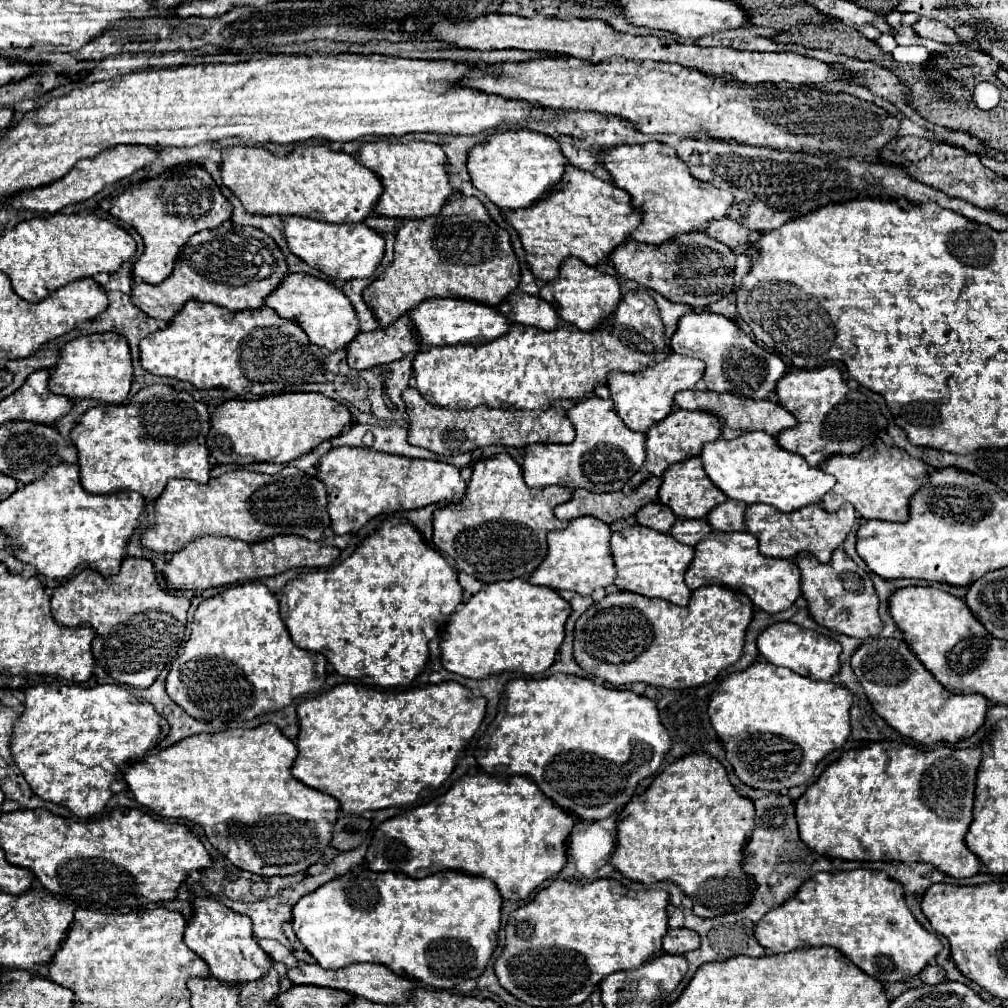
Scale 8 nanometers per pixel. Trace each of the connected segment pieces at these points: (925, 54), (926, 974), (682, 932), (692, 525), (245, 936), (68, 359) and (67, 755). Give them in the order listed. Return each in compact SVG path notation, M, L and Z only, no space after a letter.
M897 46L891 54L897 62L907 64L925 64L931 58L931 52L925 46Z
M929 964L921 974L919 978L925 982L925 984L937 984L937 982L943 982L945 980L945 970L937 964Z
M687 928L669 930L663 942L663 950L667 954L687 954L699 946L701 946L701 938L697 936L697 932L687 930Z
M677 518L673 528L671 528L671 536L683 544L689 544L689 546L697 546L711 532L713 532L713 528L706 519Z
M195 898L193 904L195 904L193 906L195 916L189 920L183 940L197 956L207 960L213 978L239 986L249 980L259 980L269 972L273 960L257 944L257 938L253 936L251 920L247 916L225 908L215 898Z
M91 334L69 340L61 350L61 360L57 362L51 378L49 390L53 394L69 396L71 400L99 400L105 404L125 402L133 380L131 350L125 336L117 334Z
M37 684L25 690L25 712L21 714L15 734L11 738L11 752L15 764L21 768L25 780L31 784L33 792L43 800L61 804L69 808L79 818L91 818L101 814L113 796L111 782L117 780L119 768L129 762L143 758L147 752L157 748L157 744L169 734L169 722L159 716L153 704L145 700L131 700L127 688L117 684L103 686L77 686L77 684Z

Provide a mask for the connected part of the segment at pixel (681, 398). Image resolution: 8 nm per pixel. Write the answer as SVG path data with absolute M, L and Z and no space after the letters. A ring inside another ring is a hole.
M685 390L685 392L679 392L675 396L675 404L679 408L685 408L685 410L705 410L705 412L711 412L717 418L721 418L723 420L723 428L721 428L723 438L735 438L735 436L741 436L741 434L753 432L753 430L761 430L765 434L777 436L781 430L791 428L791 426L797 424L797 418L777 402L737 398L733 394L719 394L719 392L711 392L711 390Z

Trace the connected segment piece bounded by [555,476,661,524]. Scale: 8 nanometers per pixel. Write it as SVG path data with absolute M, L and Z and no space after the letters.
M649 476L629 496L625 496L623 492L591 494L587 490L577 490L573 500L555 508L555 516L559 520L575 520L579 516L595 516L595 518L611 524L615 520L635 516L637 510L649 502L657 502L659 486L661 486L661 478Z

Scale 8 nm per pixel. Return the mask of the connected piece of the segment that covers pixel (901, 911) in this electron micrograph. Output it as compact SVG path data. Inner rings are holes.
M851 870L839 874L817 874L809 878L797 894L787 900L783 906L773 908L761 922L755 926L755 936L763 948L773 954L801 950L801 948L817 948L817 946L833 946L843 952L853 964L857 964L863 972L877 978L879 982L895 982L907 980L909 976L917 976L941 950L941 940L927 932L907 908L903 884L891 880L881 870Z

